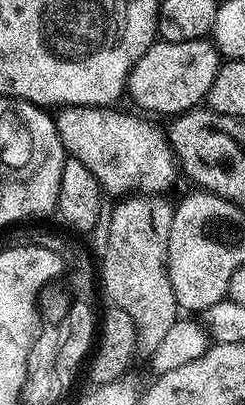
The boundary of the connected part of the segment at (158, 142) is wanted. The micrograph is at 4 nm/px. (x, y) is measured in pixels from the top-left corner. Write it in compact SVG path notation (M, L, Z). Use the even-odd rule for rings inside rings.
M63 106L57 111L58 135L67 155L87 165L88 172L96 176L107 195L122 196L127 192L160 192L174 182L176 159L170 150L167 139L145 117L133 118L130 114L121 114L118 108L100 106Z

